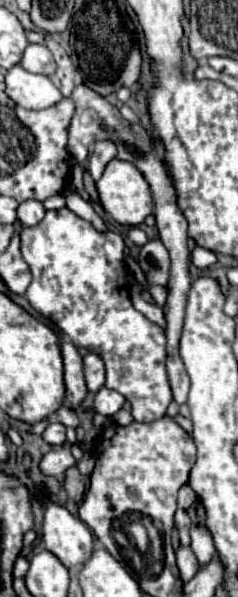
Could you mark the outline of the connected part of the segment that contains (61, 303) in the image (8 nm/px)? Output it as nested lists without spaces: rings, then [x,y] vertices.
[[[69,208],[47,210],[45,218],[35,224],[35,228],[23,228],[21,232],[21,252],[33,274],[25,296],[39,314],[51,318],[63,334],[73,338],[77,346],[95,350],[95,354],[103,358],[107,368],[105,386],[125,396],[125,400],[131,404],[131,414],[137,422],[155,422],[165,416],[165,410],[173,400],[165,372],[165,330],[155,322],[147,320],[141,312],[131,306],[129,286],[125,278],[127,270],[123,262],[123,248],[125,242],[119,234],[99,234],[91,226],[91,222],[79,218]]]

